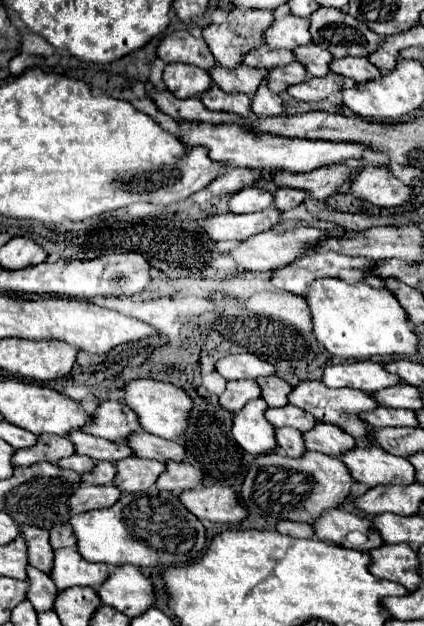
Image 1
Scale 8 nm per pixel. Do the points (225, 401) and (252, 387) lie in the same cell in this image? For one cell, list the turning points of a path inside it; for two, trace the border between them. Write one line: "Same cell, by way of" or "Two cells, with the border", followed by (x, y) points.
Same cell, by way of (228, 405)

